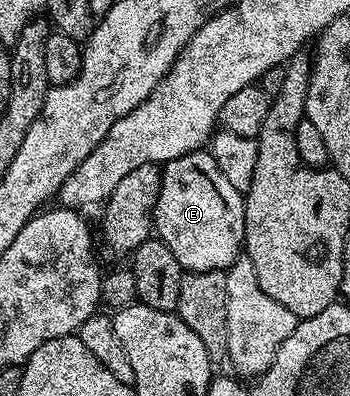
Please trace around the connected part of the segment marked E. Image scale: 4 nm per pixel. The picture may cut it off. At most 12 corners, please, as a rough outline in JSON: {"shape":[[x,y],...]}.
{"shape":[[210,150],[162,164],[153,231],[184,272],[243,251],[244,192]]}

